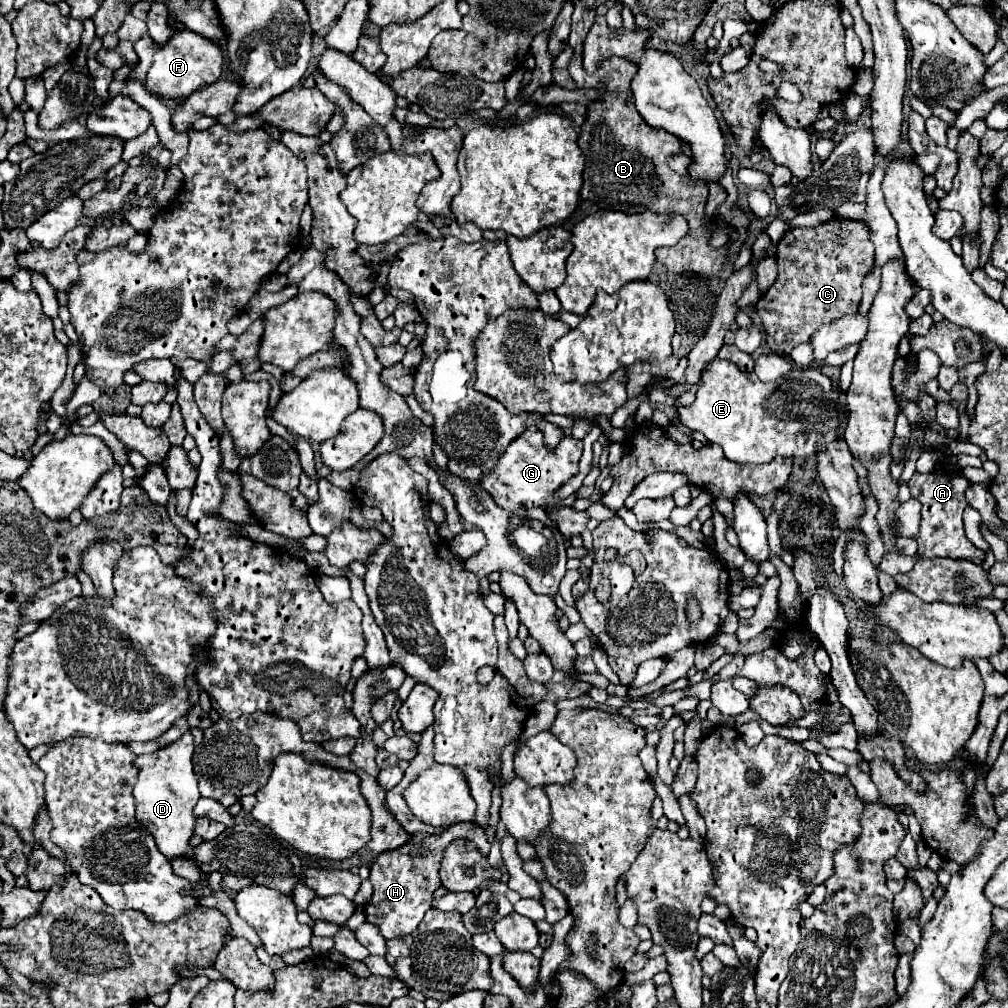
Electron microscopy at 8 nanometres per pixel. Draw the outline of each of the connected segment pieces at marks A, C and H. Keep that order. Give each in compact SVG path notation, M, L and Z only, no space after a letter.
M938 464L932 472L920 474L916 472L912 480L908 482L912 498L916 498L922 504L922 518L920 518L920 532L914 536L918 542L918 554L924 558L962 558L962 556L976 556L984 558L986 552L978 550L968 538L964 536L964 524L962 514L966 508L964 492L970 486L970 482L962 476L962 470L942 468Z
M830 220L814 228L794 228L778 242L778 278L760 298L756 310L762 318L768 348L774 354L790 354L790 350L802 342L810 342L810 336L822 326L838 320L846 314L856 314L862 298L862 280L874 266L874 246L870 242L870 230L864 222L854 220Z
M462 822L446 828L442 834L412 836L402 848L380 854L378 860L370 866L370 882L374 886L374 894L364 906L364 914L370 924L376 924L380 928L380 934L386 940L408 936L410 932L414 932L422 922L426 910L432 908L432 894L436 888L440 888L438 868L444 848L456 838L468 838L480 848L480 852L490 852L490 842L486 840L484 830L474 826L472 822Z

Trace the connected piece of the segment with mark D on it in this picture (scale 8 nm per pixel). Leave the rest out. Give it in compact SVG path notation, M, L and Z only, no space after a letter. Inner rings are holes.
M186 732L186 736L182 736L174 744L160 748L158 752L142 754L136 758L136 766L140 766L138 780L134 786L136 818L150 830L158 850L168 860L180 856L194 860L194 848L188 842L194 834L194 824L196 824L194 806L200 800L200 792L192 768L192 752L194 752L194 740L192 734Z

